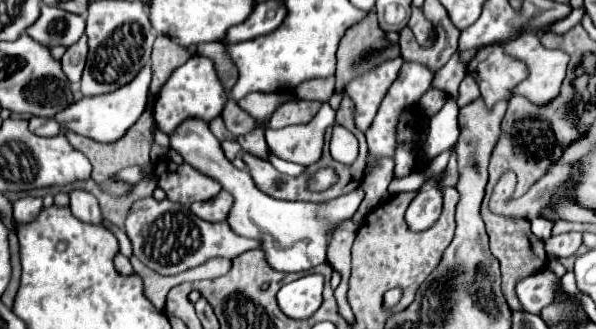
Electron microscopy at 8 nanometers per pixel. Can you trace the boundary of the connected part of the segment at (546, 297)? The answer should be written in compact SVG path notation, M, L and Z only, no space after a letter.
M544 269L528 279L522 279L516 285L516 293L520 303L524 303L524 309L532 313L532 307L548 307L556 301L558 285L558 277L550 269Z

